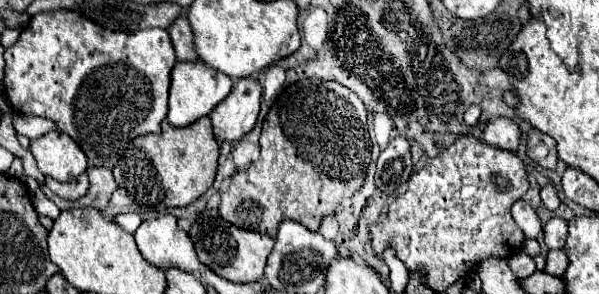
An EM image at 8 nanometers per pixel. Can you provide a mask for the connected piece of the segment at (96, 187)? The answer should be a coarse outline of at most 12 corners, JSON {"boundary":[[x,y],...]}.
{"boundary":[[87,168],[87,196],[64,200],[47,186],[39,186],[61,211],[97,208],[103,212],[117,190],[109,168]]}

